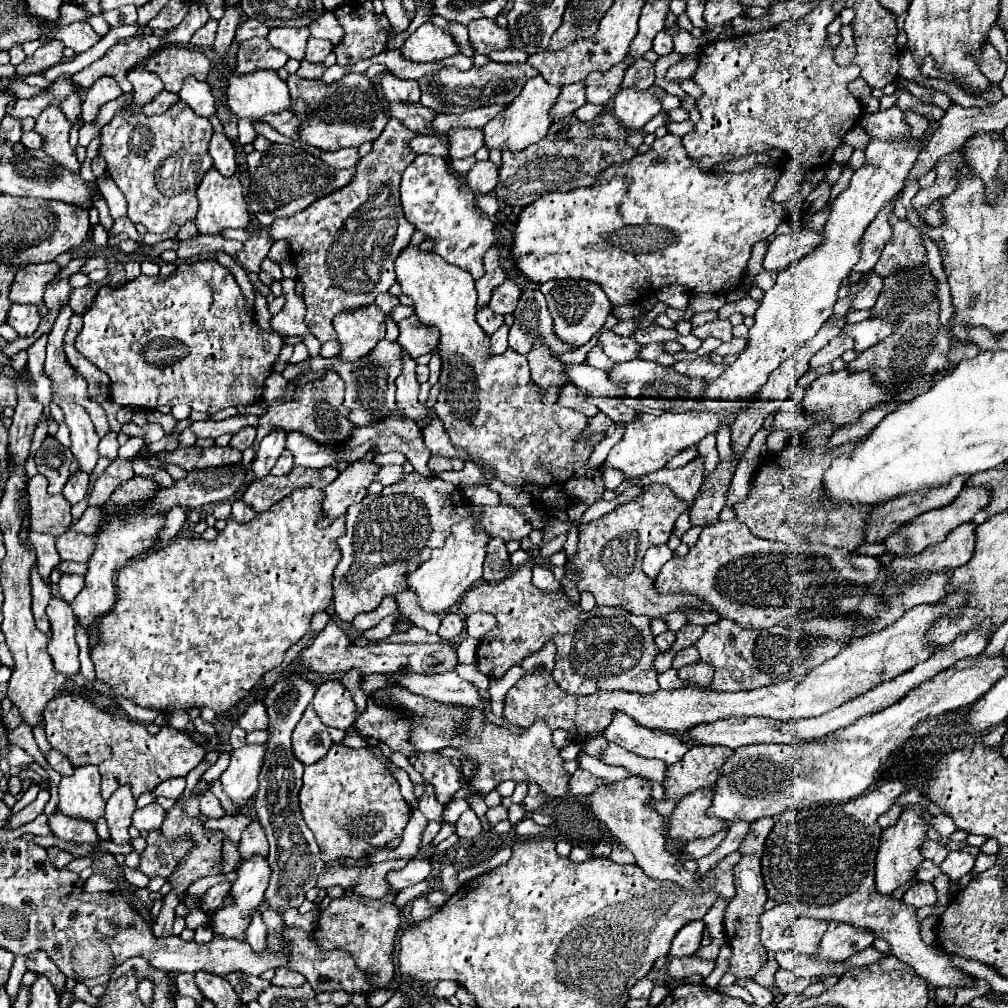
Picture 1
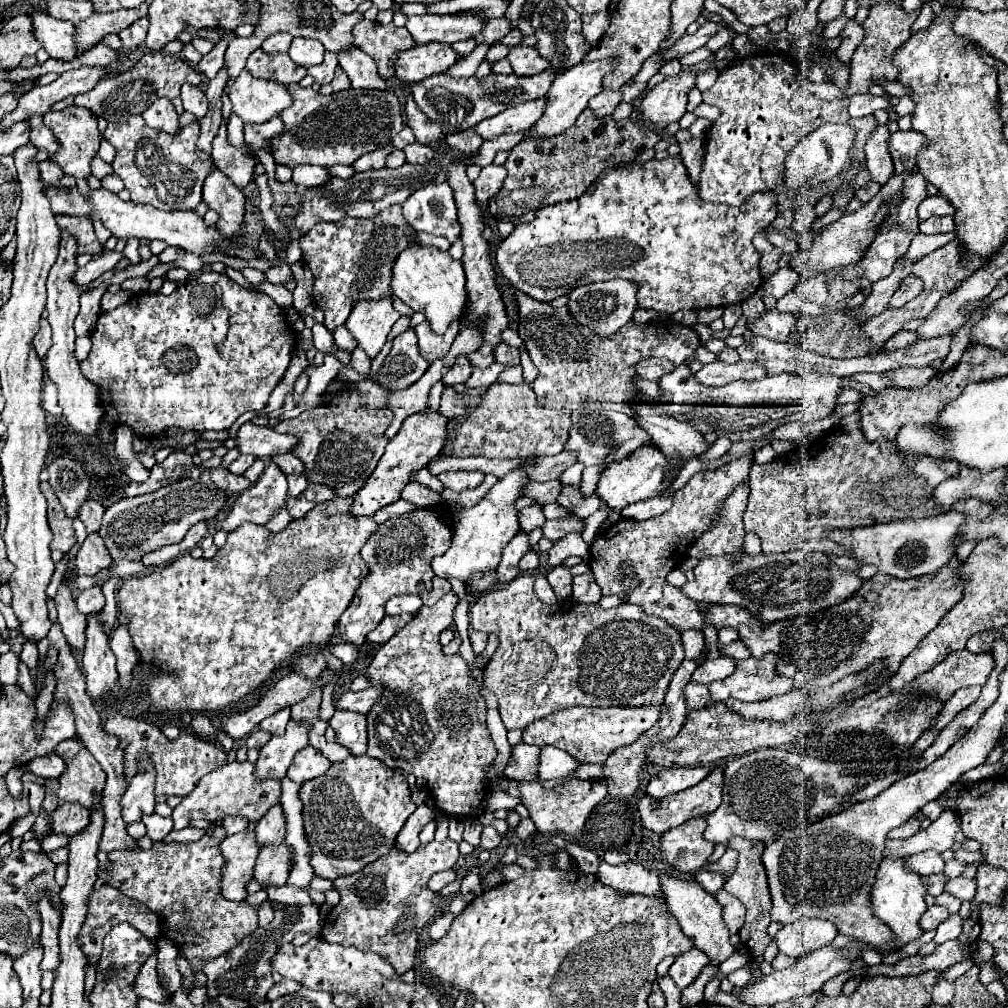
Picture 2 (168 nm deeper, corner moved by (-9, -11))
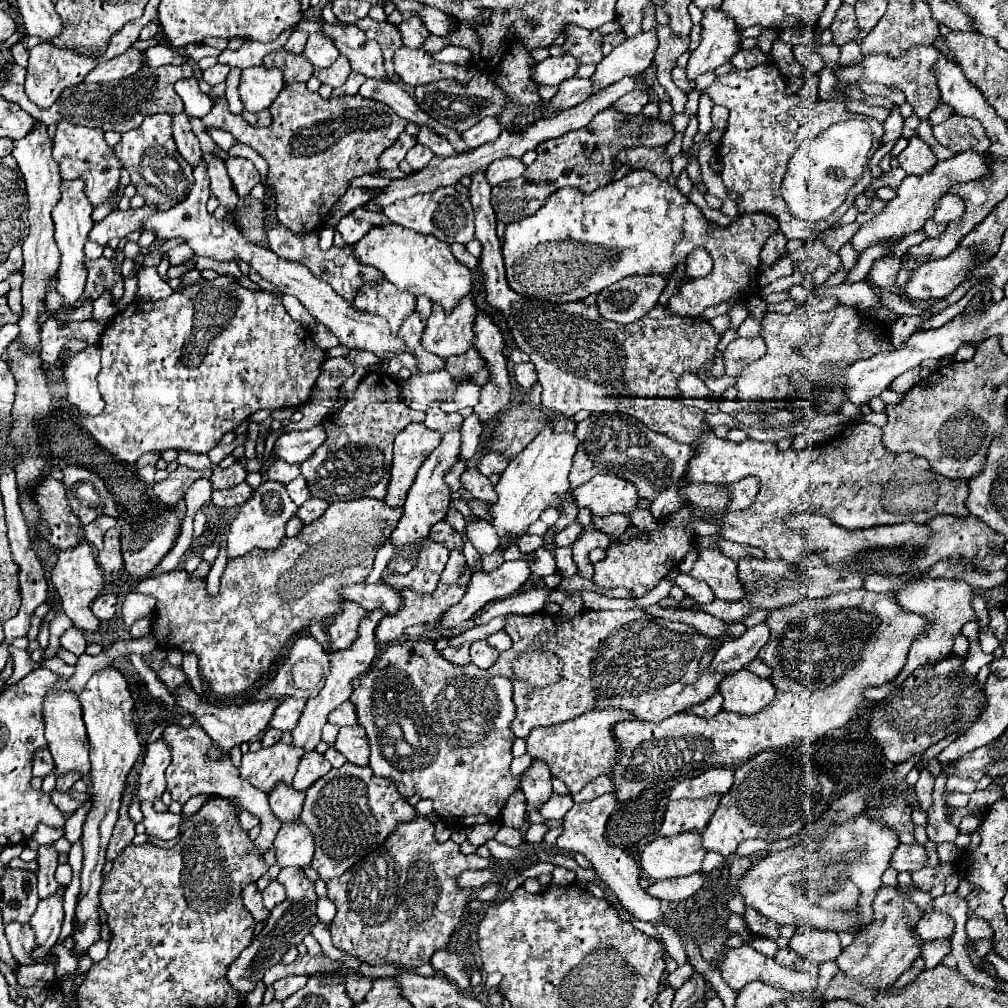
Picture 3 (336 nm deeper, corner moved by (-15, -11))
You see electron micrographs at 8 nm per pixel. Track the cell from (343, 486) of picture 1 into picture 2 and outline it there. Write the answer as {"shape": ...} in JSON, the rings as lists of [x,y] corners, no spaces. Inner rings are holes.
{"shape":[[[419,411],[411,417],[407,417],[399,429],[399,433],[387,443],[387,449],[383,457],[379,459],[373,475],[365,481],[365,485],[357,491],[357,497],[353,497],[351,513],[355,517],[359,515],[373,515],[385,505],[391,505],[399,499],[401,487],[409,483],[409,477],[415,469],[425,467],[433,457],[441,453],[441,449],[447,443],[447,419],[437,411]]]}

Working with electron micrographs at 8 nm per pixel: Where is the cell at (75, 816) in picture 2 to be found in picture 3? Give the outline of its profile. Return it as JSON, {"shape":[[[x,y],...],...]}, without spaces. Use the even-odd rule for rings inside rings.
{"shape":[[[53,789],[51,793],[51,799],[53,803],[65,813],[65,815],[71,815],[75,809],[79,809],[85,801],[87,801],[87,793],[75,793],[75,791],[67,791],[67,793],[59,793],[57,789]]]}

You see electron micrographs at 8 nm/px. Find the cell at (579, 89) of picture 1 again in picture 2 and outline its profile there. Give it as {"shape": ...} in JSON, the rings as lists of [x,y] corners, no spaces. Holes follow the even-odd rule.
{"shape":[[[601,91],[597,97],[589,99],[587,107],[593,109],[597,117],[607,117],[619,103],[621,103],[621,91]]]}

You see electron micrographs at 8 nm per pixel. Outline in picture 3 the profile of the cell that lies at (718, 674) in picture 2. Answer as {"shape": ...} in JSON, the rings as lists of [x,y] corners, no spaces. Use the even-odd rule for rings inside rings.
{"shape":[[[765,623],[749,627],[739,639],[725,641],[719,647],[715,659],[711,661],[711,669],[731,675],[747,667],[757,657],[759,649],[767,643],[767,639],[769,639],[769,627]]]}

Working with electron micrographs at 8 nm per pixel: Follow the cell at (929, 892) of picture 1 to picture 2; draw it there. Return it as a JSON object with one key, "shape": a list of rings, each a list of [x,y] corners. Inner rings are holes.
{"shape":[[[931,905],[927,907],[927,911],[921,915],[921,929],[935,929],[941,921],[947,919],[947,909],[939,907],[939,905]]]}

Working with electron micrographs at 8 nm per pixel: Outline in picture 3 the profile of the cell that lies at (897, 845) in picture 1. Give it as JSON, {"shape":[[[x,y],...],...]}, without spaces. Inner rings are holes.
{"shape":[[[881,887],[873,901],[873,911],[873,921],[865,927],[865,931],[861,929],[855,933],[855,941],[843,949],[837,957],[837,965],[847,977],[861,981],[865,987],[887,991],[919,957],[919,947],[923,941],[915,933],[915,923],[921,919],[921,909],[911,903],[909,895],[901,889]]]}

